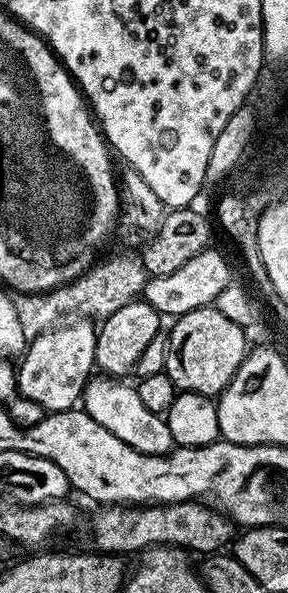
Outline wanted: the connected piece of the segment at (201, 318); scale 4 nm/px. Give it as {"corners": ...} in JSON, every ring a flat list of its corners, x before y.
{"corners":[[214,305,194,308,191,312,178,316,172,323,175,324,172,325,171,332,166,332,165,335,165,374,174,381,179,391,218,396,229,385,233,373,237,373,241,361,247,356,248,332,225,317]]}

